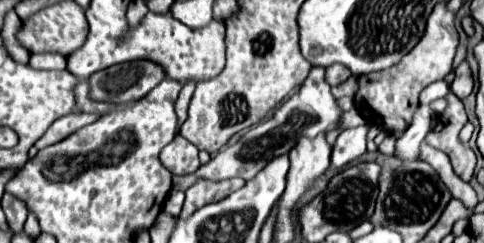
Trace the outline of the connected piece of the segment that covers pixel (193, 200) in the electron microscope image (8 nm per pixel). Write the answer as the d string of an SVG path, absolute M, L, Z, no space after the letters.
M230 178L230 180L222 180L222 182L198 180L194 186L190 186L186 190L186 200L184 200L180 218L192 216L198 208L202 208L202 206L206 206L210 202L224 200L226 196L230 196L232 192L236 192L244 184L246 184L246 180L242 180L242 178Z

